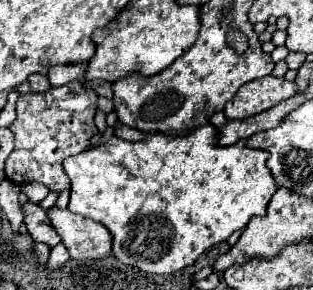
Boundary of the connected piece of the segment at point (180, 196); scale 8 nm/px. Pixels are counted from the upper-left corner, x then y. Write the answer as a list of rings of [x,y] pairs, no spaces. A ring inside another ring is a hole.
[[[212,124],[206,126],[198,126],[196,130],[192,130],[186,136],[168,136],[164,132],[156,132],[150,134],[148,138],[140,140],[140,142],[128,142],[122,140],[118,136],[112,136],[108,142],[100,144],[100,146],[92,146],[84,152],[80,152],[78,156],[70,156],[64,160],[64,172],[68,174],[70,182],[72,182],[72,190],[70,190],[70,204],[68,210],[72,210],[74,214],[92,218],[102,222],[110,232],[112,232],[112,242],[114,242],[114,256],[128,264],[128,266],[136,266],[142,272],[152,272],[152,274],[170,274],[176,272],[184,266],[194,264],[194,260],[204,254],[208,248],[224,242],[234,230],[240,230],[248,224],[248,220],[252,216],[264,216],[266,214],[266,206],[270,202],[270,196],[276,192],[276,184],[274,178],[266,166],[268,160],[268,152],[266,150],[256,150],[256,148],[248,148],[246,140],[240,140],[238,144],[232,146],[216,146],[216,128]]]

